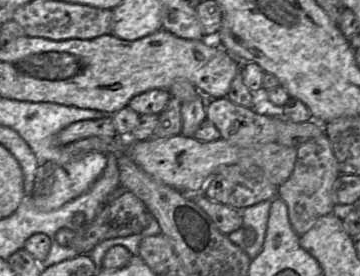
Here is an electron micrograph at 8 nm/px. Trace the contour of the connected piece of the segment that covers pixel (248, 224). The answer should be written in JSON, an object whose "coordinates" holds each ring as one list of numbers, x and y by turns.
{"coordinates":[[278,193,266,201,245,209,237,209,242,214,242,226,227,236,232,243,244,250,251,260,254,260,262,251,270,207,277,197]]}

